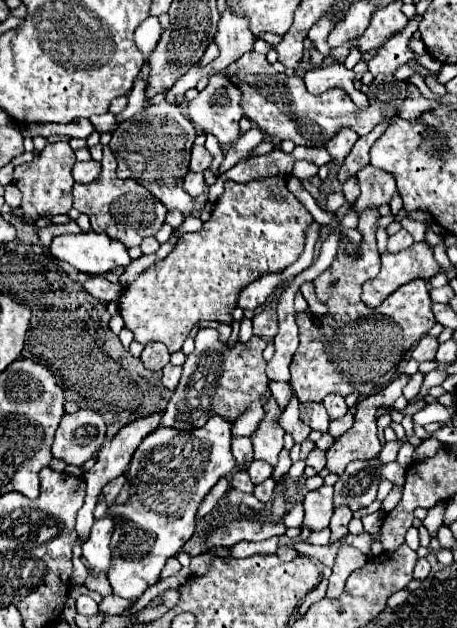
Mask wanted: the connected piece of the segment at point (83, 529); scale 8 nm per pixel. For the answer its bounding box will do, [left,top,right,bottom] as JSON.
[72,413,162,584]

